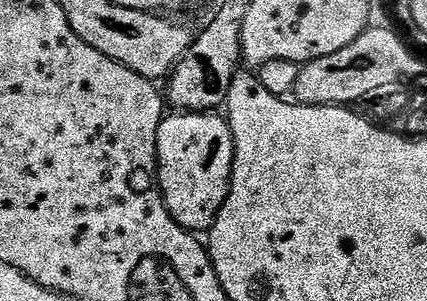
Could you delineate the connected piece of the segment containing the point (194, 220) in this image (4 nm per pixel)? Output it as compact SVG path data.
M177 110L172 114L166 115L159 126L157 181L171 218L189 232L205 234L213 227L229 193L233 177L233 135L228 119L216 111Z

